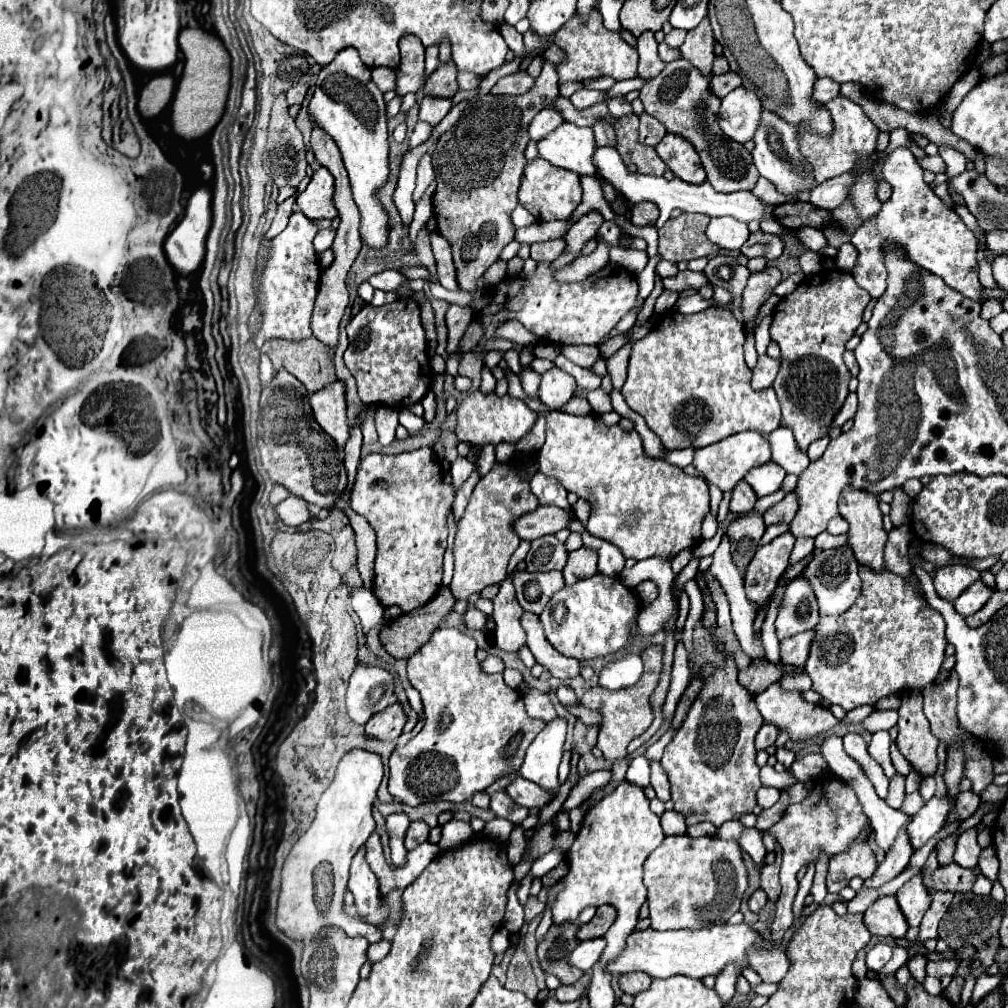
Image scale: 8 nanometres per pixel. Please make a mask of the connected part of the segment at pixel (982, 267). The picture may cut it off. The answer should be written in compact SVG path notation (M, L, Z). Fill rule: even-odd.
M977 237L977 260L979 265L979 281L984 288L990 289L1000 289L997 287L997 283L995 283L995 279L992 273L992 267L988 265L988 261L986 260L984 251L983 251L983 242Z

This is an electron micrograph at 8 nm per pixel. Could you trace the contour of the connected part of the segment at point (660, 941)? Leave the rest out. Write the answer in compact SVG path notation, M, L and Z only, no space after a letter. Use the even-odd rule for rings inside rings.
M745 923L713 925L713 927L705 927L705 929L697 929L697 931L655 931L651 927L643 929L643 931L633 929L633 933L625 941L625 949L619 953L615 963L607 965L607 973L623 975L623 973L631 973L631 971L643 971L643 973L651 975L653 979L665 979L665 977L673 977L673 975L687 975L687 977L703 979L707 975L719 975L721 969L729 961L735 961L739 969L747 967L747 949L751 949L751 947L763 947L763 941L761 941L759 933L749 929L749 925L745 925Z

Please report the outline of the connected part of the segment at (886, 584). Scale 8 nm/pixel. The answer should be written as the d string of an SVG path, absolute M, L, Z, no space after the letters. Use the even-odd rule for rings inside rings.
M861 565L859 575L863 579L863 591L857 601L839 617L821 617L815 625L815 637L811 641L809 659L805 663L807 675L813 679L813 689L827 701L845 707L847 711L859 705L875 705L881 697L893 695L901 689L913 691L929 685L941 669L945 651L945 621L931 609L925 599L915 591L919 579L897 577L891 571L875 573Z

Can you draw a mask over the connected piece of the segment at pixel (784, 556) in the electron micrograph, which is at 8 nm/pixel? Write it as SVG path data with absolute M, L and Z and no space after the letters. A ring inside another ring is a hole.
M783 533L771 543L757 549L751 563L747 565L745 591L757 607L763 607L775 591L777 579L789 565L789 553L793 549L793 543L795 537L791 537L791 533Z

